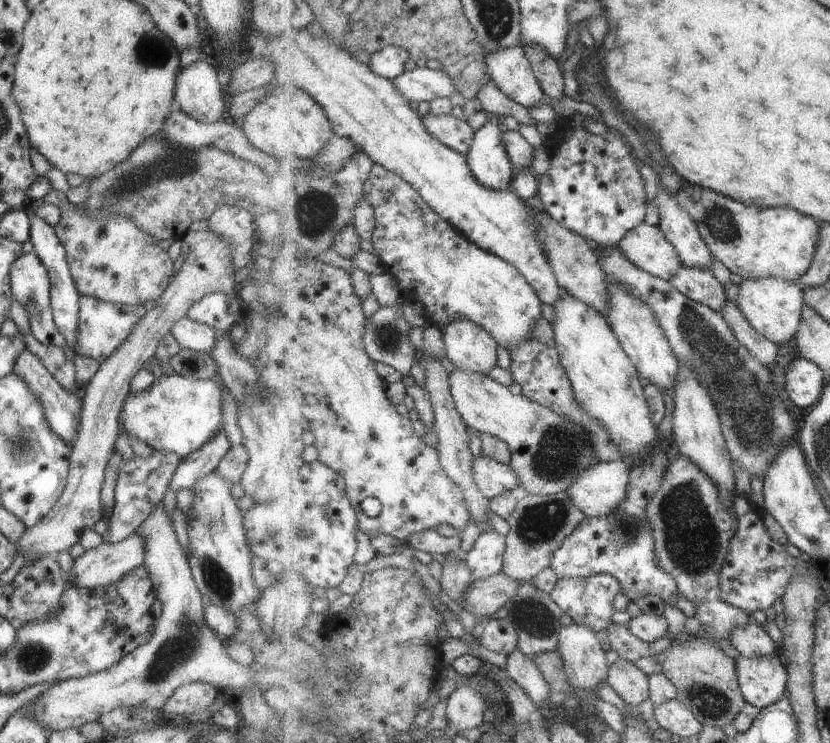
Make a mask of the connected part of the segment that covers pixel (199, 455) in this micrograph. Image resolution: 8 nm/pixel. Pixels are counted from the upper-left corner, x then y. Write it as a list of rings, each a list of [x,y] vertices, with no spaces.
[[[222,431],[210,436],[203,444],[178,462],[170,478],[169,488],[173,492],[182,488],[188,489],[204,474],[215,470],[221,457],[230,446],[231,444]]]

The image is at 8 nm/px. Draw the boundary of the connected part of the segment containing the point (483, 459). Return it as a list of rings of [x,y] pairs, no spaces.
[[[480,453],[474,457],[472,471],[479,490],[488,499],[507,491],[519,490],[518,474],[508,464],[490,456]]]

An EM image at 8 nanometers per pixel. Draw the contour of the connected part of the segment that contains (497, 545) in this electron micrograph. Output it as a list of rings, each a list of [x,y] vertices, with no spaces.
[[[493,529],[480,534],[465,561],[475,578],[486,579],[502,572],[505,553],[506,536]]]

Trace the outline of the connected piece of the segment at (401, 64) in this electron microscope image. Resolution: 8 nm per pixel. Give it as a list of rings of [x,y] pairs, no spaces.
[[[389,45],[383,50],[371,53],[366,63],[379,76],[393,80],[405,72],[405,64],[409,62],[409,58],[413,60],[406,48]]]

